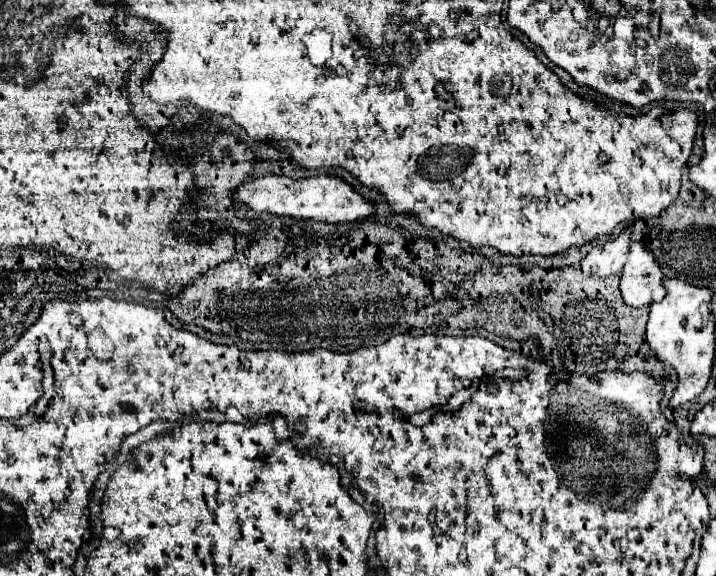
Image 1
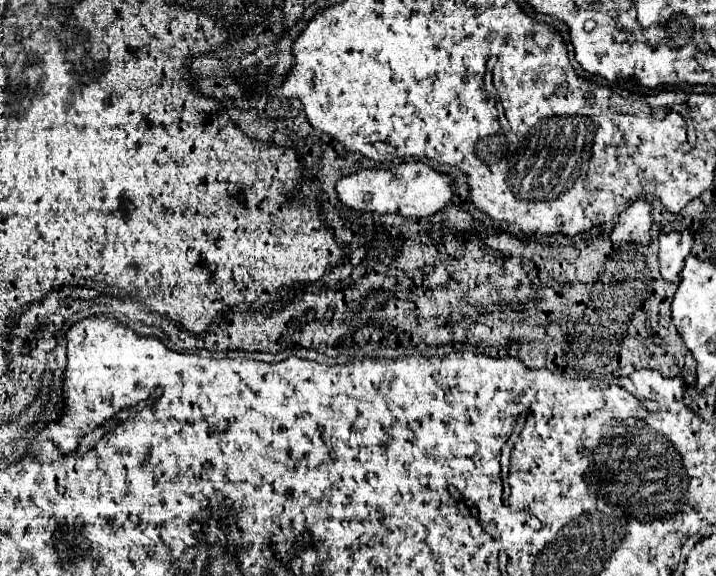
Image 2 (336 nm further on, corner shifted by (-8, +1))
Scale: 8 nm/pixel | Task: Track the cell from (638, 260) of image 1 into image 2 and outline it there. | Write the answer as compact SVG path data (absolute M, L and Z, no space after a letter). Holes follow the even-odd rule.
M689 229L659 233L659 243L661 243L659 247L661 275L677 285L681 281L683 259L691 253L693 247L693 233L689 233Z

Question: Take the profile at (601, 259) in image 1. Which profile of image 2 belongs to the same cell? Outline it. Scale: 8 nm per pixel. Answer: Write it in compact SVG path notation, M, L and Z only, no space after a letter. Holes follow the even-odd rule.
M637 199L619 215L619 223L611 231L611 241L613 243L639 241L639 243L649 245L651 225L653 225L651 205L645 199Z

